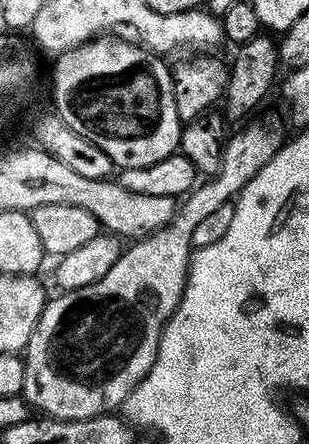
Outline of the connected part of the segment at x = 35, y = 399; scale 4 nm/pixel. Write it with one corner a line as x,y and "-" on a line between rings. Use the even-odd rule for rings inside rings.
248,121
235,135
228,137
223,144
223,155
219,169
206,179
207,182
196,185
178,203
173,220
148,238
130,243
131,246
120,253
117,264
93,284
80,290
65,290
48,301
47,307
29,336
23,360
22,399
32,411
48,418
61,420
85,420
102,414
118,411
127,401
127,397
137,388
137,384
149,373
159,351
159,341
163,329
171,314
179,307
183,289
187,283
187,267
191,265
193,231
197,224
205,221
221,204
239,197
239,193
273,160
273,156
283,147
285,135
275,122

